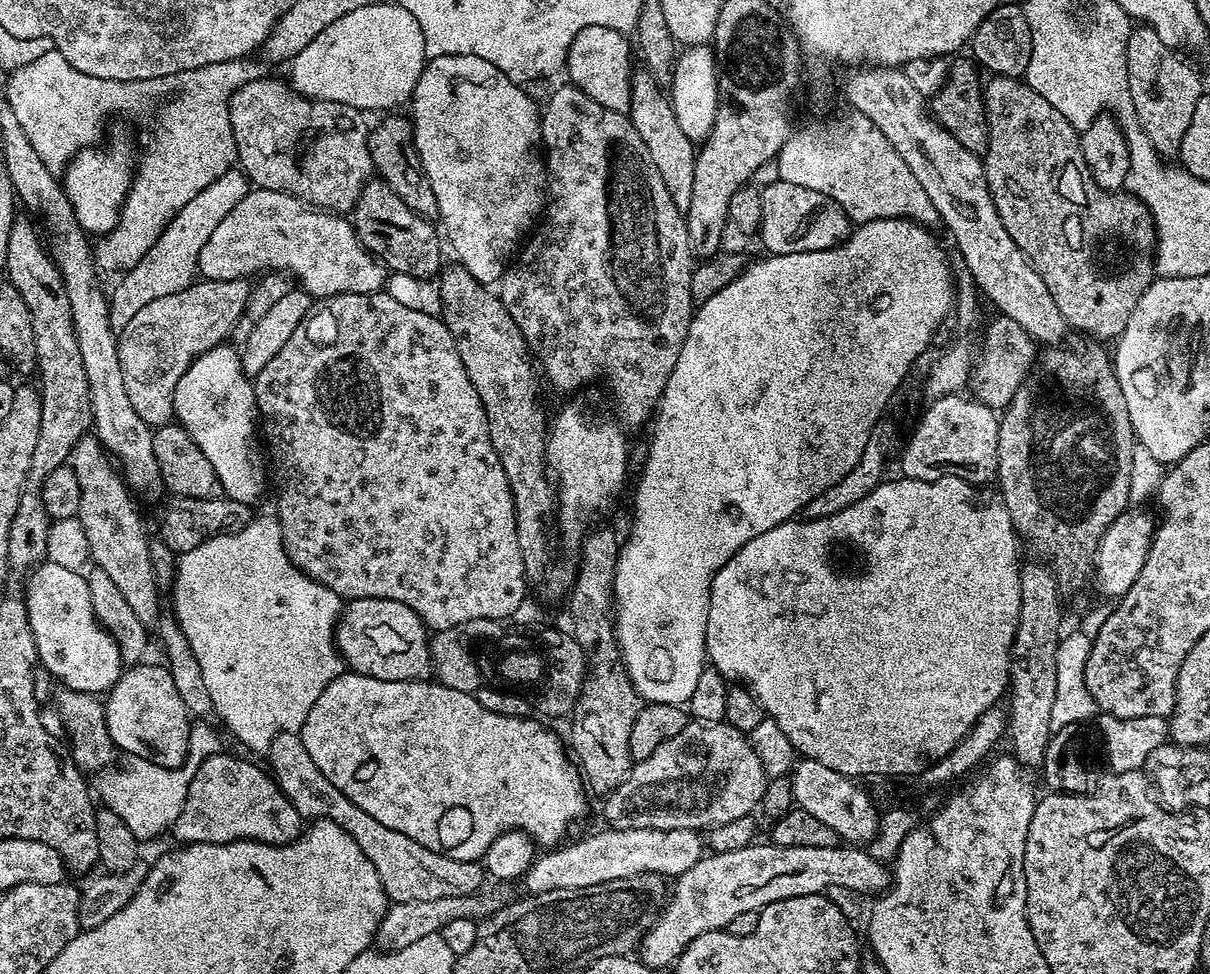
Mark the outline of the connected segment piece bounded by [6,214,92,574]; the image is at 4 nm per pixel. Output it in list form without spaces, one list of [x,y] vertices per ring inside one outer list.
[[[24,214],[17,215],[10,226],[10,246],[6,246],[7,281],[13,284],[18,294],[22,294],[26,310],[30,310],[30,322],[34,322],[36,368],[40,372],[38,391],[42,402],[42,430],[38,430],[34,458],[8,535],[8,567],[13,573],[23,574],[31,573],[46,557],[46,538],[50,538],[48,528],[53,519],[40,497],[42,486],[53,470],[69,463],[74,446],[83,436],[89,435],[92,428],[90,382],[86,378],[82,350],[78,350],[78,338],[74,334],[70,298],[66,298],[64,279],[38,228],[37,232]]]

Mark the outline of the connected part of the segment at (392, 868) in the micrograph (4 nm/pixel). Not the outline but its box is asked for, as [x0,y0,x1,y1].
[266,732,486,904]

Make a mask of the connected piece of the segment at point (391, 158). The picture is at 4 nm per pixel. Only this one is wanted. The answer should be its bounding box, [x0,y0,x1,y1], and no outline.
[368,114,439,218]

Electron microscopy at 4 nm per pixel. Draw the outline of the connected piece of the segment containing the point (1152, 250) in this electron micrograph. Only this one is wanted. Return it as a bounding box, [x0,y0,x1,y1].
[982,76,1156,342]

